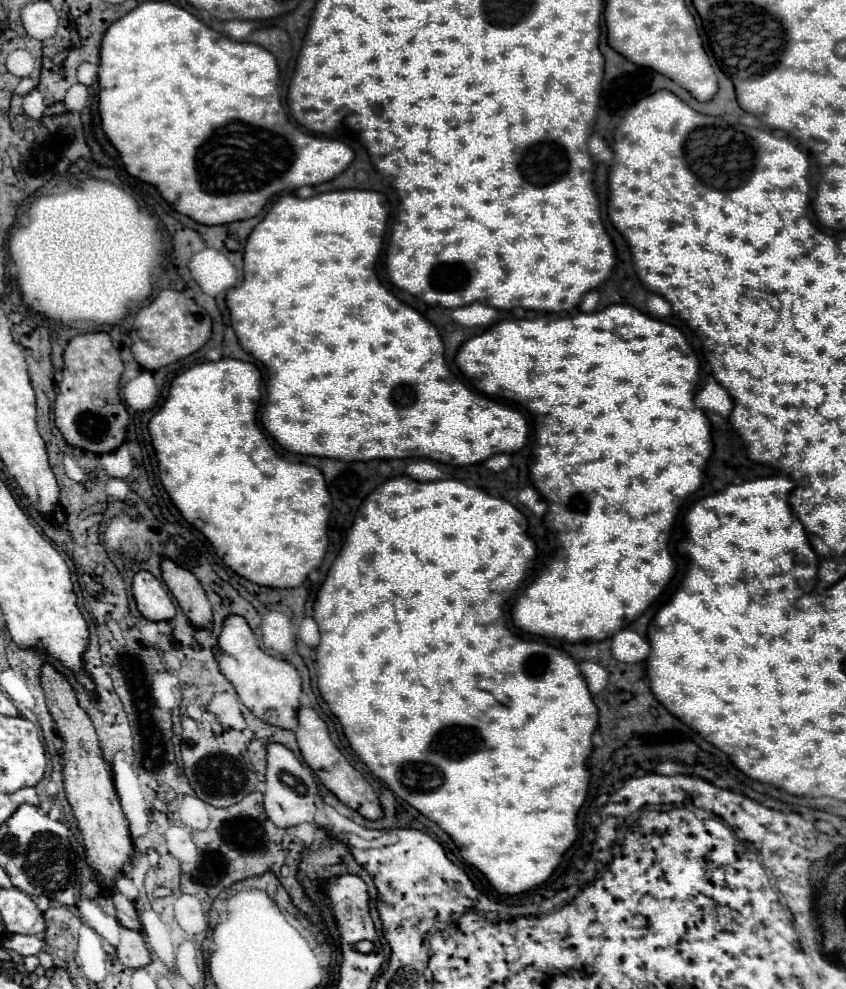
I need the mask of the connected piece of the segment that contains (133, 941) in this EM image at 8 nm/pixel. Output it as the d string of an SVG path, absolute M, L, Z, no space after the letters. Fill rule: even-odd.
M122 929L122 939L120 939L120 945L116 947L116 953L120 963L130 969L140 969L150 963L150 953L146 949L144 937L140 931Z

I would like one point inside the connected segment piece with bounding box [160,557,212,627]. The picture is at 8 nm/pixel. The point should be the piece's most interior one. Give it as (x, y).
(183, 585)

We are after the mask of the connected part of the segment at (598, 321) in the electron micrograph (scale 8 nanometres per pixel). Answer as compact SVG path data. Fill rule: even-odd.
M610 305L596 313L578 313L572 317L542 315L538 319L498 321L486 333L468 339L460 347L456 355L456 363L460 371L468 379L476 381L486 395L512 401L528 409L529 413L539 416L532 417L532 425L536 431L536 449L534 449L534 461L530 465L530 477L532 477L532 485L540 491L540 495L546 501L550 501L550 521L546 513L546 525L558 533L558 551L556 551L556 557L548 563L548 567L536 577L536 581L516 599L516 605L512 609L514 625L520 627L522 631L528 631L540 637L556 637L570 643L602 641L612 637L616 631L636 621L676 575L676 561L672 559L668 551L672 525L686 497L692 495L696 489L700 489L706 463L712 455L714 445L712 445L710 421L704 415L704 411L694 405L694 395L698 389L698 371L700 371L700 363L694 349L690 347L688 339L678 327L658 321L654 317L648 317L632 305Z

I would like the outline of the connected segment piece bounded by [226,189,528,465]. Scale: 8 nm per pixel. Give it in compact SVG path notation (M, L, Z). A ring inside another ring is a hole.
M364 189L328 191L308 199L300 199L288 193L274 201L266 217L250 233L244 249L244 281L240 287L234 287L232 291L228 291L226 303L232 317L232 327L238 335L240 345L260 363L264 363L268 372L266 382L268 397L260 417L264 429L288 451L302 453L302 455L332 457L340 461L426 458L450 465L472 465L480 464L498 453L514 453L522 449L528 441L528 421L524 413L496 399L492 401L482 393L470 391L462 381L454 381L444 361L444 343L436 327L416 309L402 303L392 291L388 291L380 283L376 271L372 269L372 263L378 261L387 230L388 217L389 206L386 205L384 195L378 191L364 191Z

